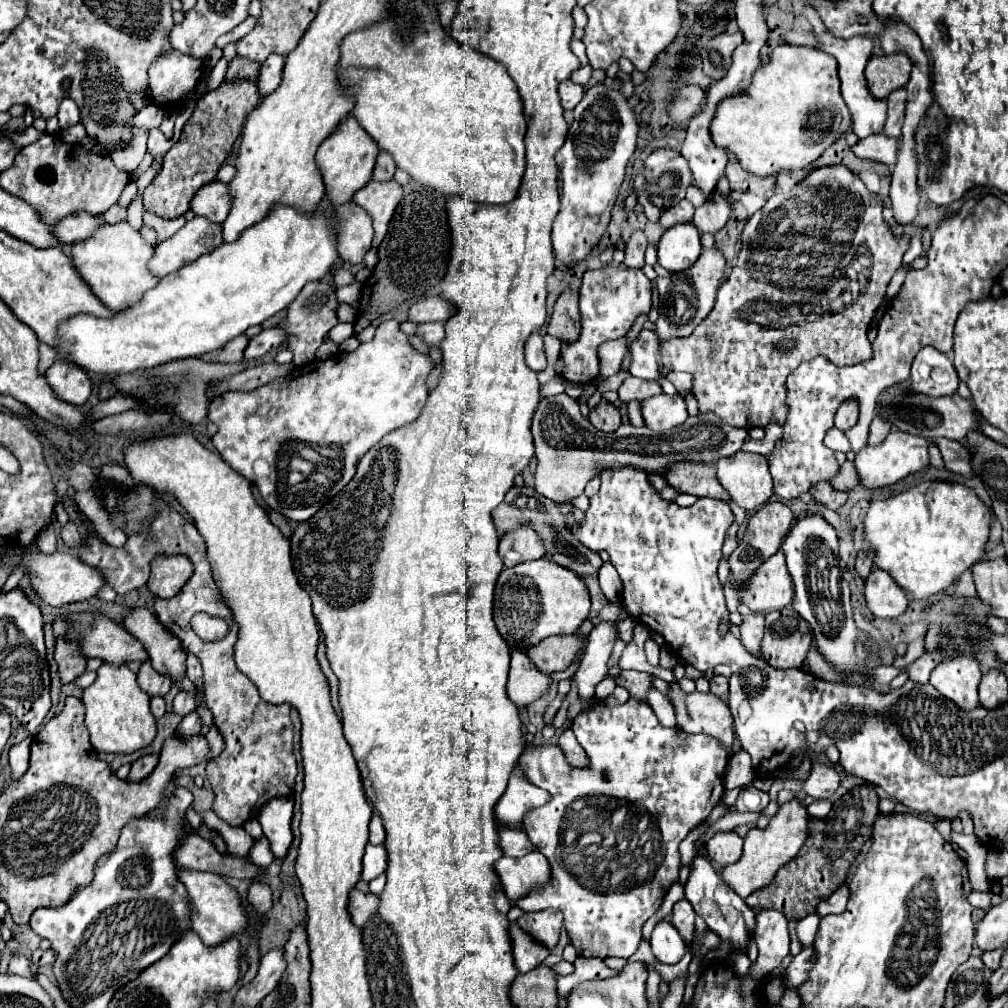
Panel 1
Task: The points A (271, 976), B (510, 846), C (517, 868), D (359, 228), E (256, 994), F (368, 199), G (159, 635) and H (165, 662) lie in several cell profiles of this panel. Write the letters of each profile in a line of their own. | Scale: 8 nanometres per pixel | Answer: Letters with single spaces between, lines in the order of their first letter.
A E
B
C
D
F
G H

